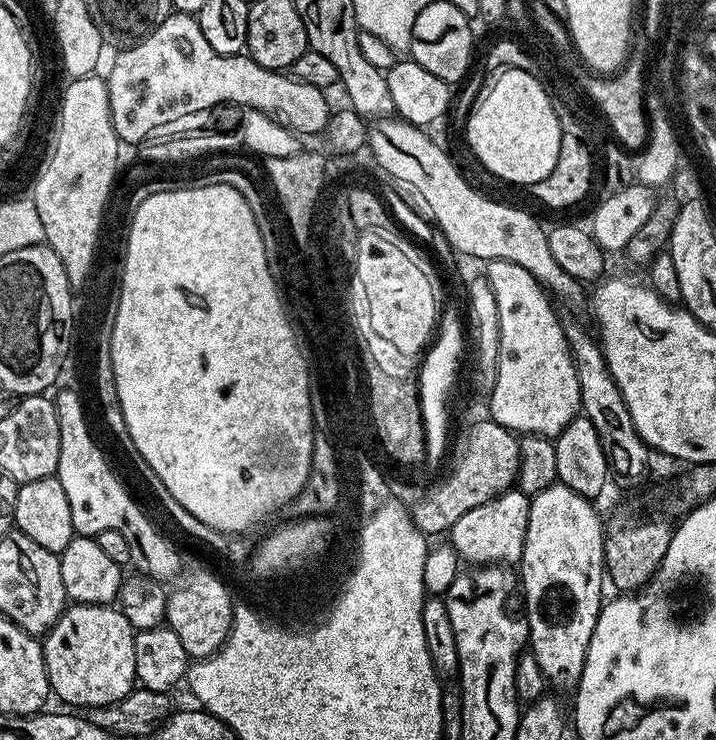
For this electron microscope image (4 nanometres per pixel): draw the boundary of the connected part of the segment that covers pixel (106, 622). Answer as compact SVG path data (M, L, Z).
M72 604L65 608L57 622L43 637L44 661L48 671L48 687L60 700L76 710L116 704L130 694L137 683L134 640L136 632L119 607L106 604Z

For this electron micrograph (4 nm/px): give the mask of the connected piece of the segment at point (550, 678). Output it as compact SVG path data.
M559 482L551 484L546 490L542 490L534 497L531 497L528 505L528 525L526 526L526 538L524 539L524 553L520 555L518 564L518 576L522 581L522 592L524 588L524 600L528 603L528 612L526 611L526 619L528 621L528 639L530 641L530 655L538 662L538 666L542 666L545 681L549 685L552 684L556 688L575 689L580 683L580 675L584 669L584 659L588 653L590 646L590 638L594 634L594 626L600 617L602 607L602 599L600 595L604 592L604 584L606 586L606 571L604 565L604 536L605 521L596 513L596 508L589 497L582 494L574 494L574 490L570 490L565 484Z

